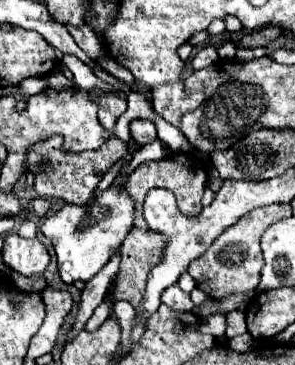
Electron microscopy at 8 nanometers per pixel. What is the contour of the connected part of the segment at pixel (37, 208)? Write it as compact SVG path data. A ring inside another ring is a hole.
M38 197L38 199L34 199L34 201L30 203L30 211L32 211L36 217L46 217L48 211L50 211L50 201Z

